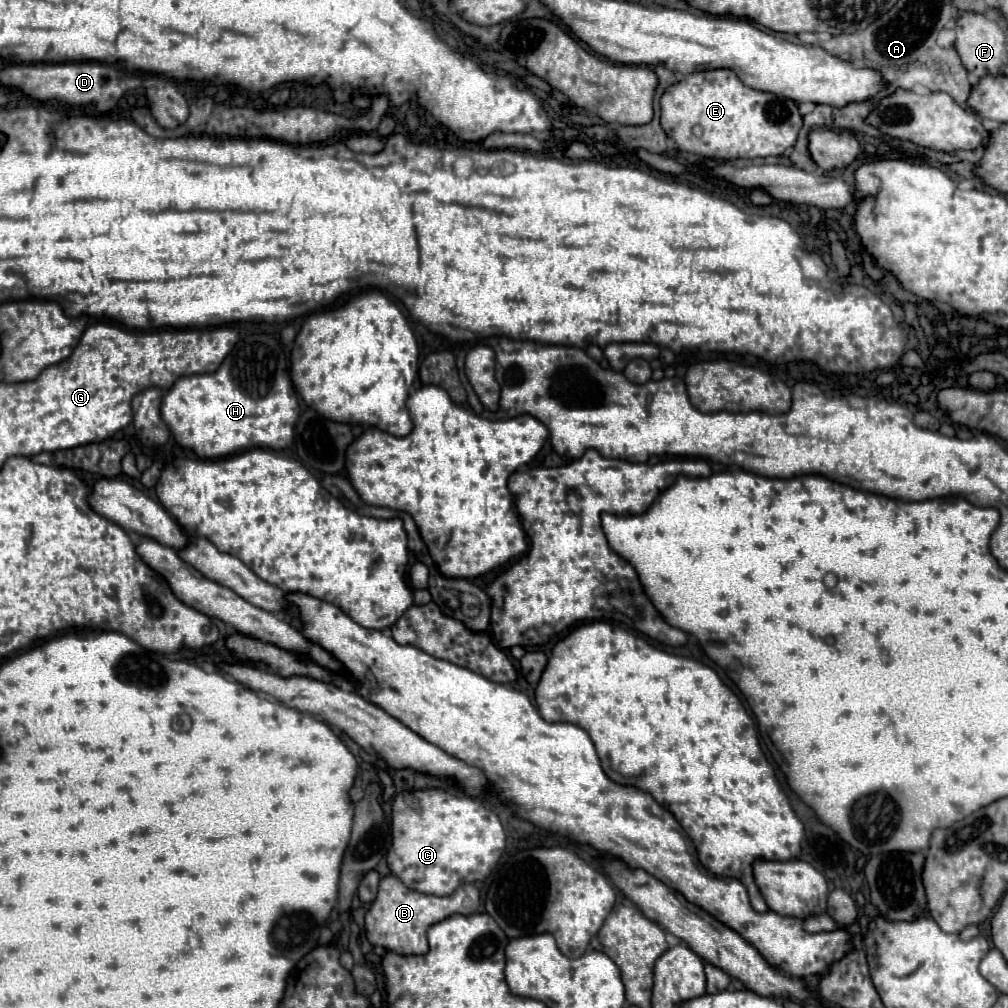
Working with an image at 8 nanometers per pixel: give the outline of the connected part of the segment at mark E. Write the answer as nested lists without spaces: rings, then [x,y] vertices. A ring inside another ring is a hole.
[[[710,69],[688,75],[684,81],[666,89],[666,93],[660,99],[660,105],[662,105],[660,125],[666,131],[666,135],[676,141],[680,151],[694,153],[700,157],[712,157],[724,161],[756,159],[770,155],[780,157],[786,149],[794,147],[798,133],[802,129],[802,115],[792,99],[746,87],[730,69]]]

